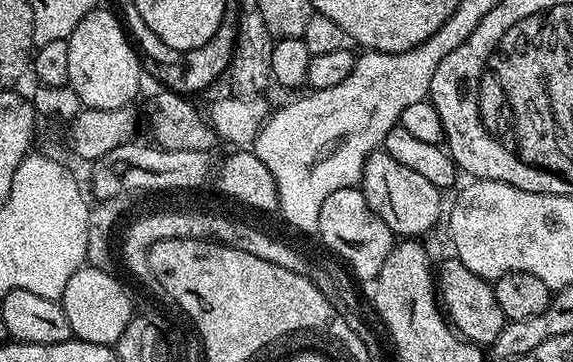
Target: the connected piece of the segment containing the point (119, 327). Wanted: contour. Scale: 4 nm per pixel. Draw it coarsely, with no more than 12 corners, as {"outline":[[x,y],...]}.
{"outline":[[84,266],[62,298],[74,339],[114,346],[133,297],[111,272]]}

